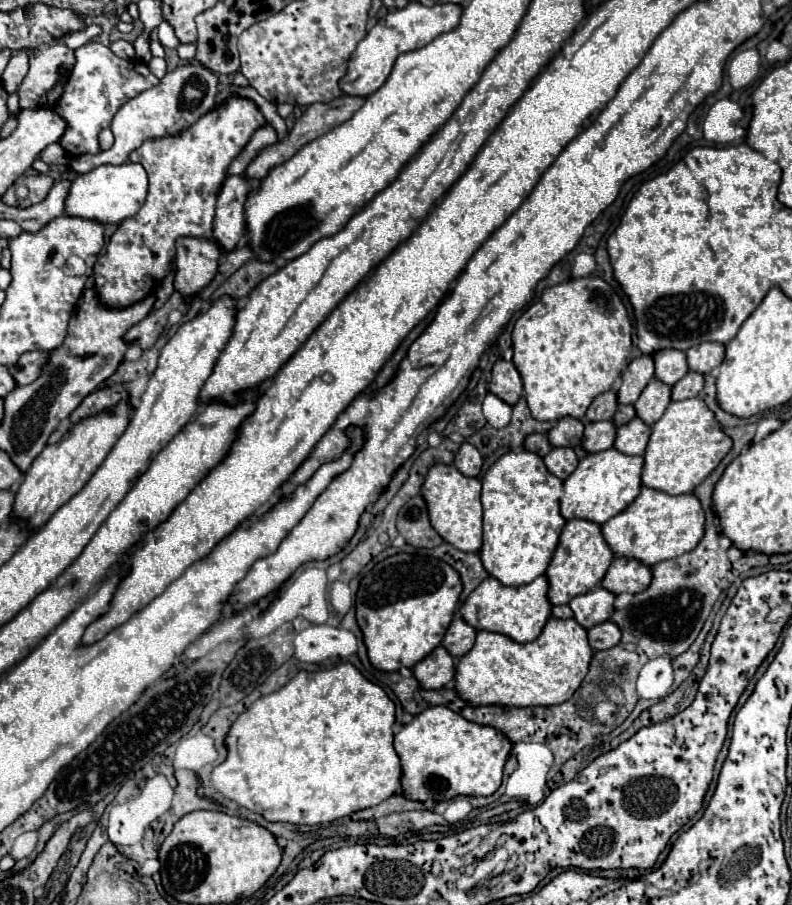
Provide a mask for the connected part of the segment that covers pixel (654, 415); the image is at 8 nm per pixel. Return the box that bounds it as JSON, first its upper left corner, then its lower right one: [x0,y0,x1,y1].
[633,378,671,424]

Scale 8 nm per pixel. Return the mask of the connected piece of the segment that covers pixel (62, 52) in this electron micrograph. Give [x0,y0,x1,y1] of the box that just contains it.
[19,42,75,108]

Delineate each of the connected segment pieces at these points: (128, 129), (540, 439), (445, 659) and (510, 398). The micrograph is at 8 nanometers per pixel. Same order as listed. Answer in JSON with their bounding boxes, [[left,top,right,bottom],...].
[[71,64,219,174],[525,434,553,456],[413,646,455,690],[489,360,523,406]]

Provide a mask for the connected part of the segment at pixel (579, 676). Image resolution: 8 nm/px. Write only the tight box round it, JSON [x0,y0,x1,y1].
[457,618,593,706]

